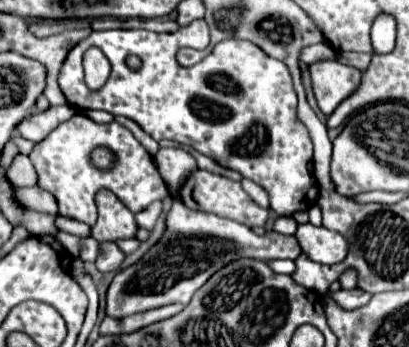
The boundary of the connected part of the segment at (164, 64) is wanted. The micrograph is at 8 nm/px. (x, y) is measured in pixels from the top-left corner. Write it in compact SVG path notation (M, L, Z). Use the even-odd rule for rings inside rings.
M198 19L176 33L152 33L152 31L94 31L88 39L78 43L60 71L60 87L68 103L78 109L102 109L114 115L124 115L136 121L150 137L156 141L172 139L182 145L192 145L196 151L212 157L222 167L238 171L242 177L264 187L270 195L270 207L278 215L294 215L296 211L310 209L318 197L318 183L314 177L312 161L312 141L308 129L300 123L296 115L296 93L292 87L290 73L284 63L268 57L260 47L250 41L224 39L216 43L214 51L194 67L180 67L176 63L176 51L180 47L206 47L208 45L208 25ZM98 47L110 61L112 73L98 93L92 93L84 83L82 55L86 49ZM136 55L142 61L140 69L130 69L126 57Z

